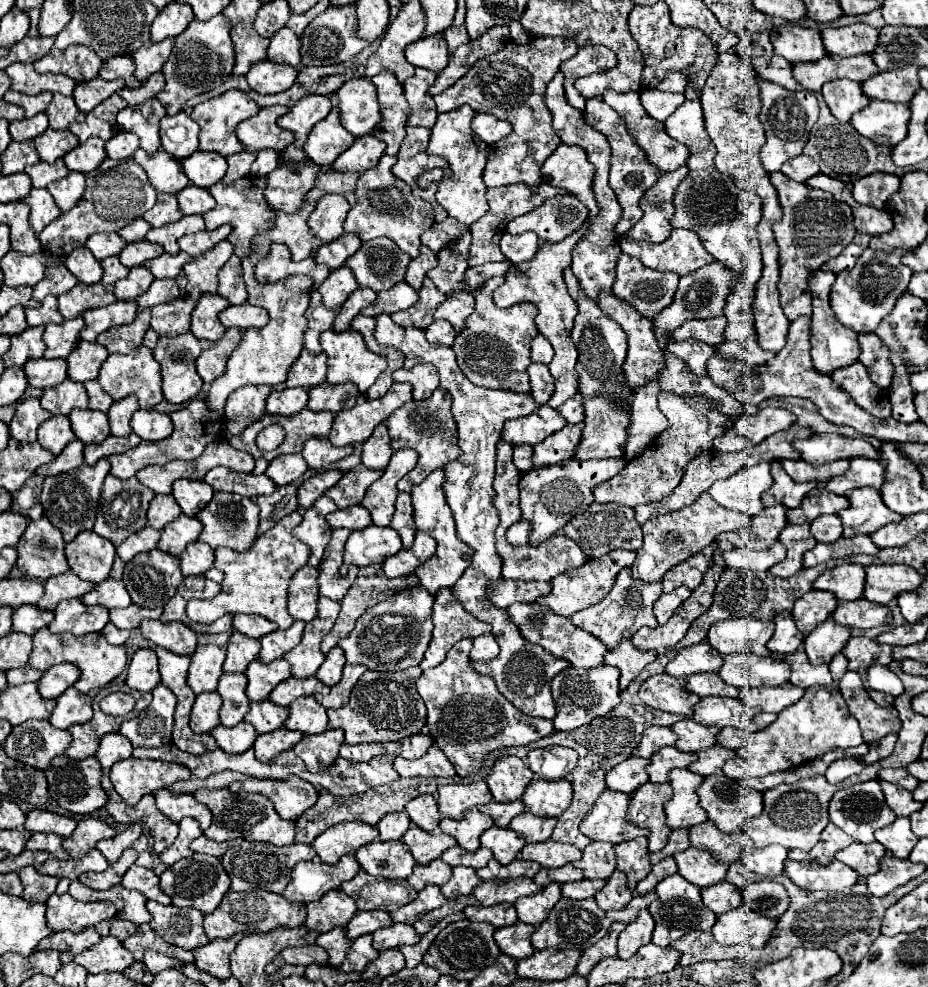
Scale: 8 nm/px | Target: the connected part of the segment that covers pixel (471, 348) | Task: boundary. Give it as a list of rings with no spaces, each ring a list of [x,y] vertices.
[[[494,276],[492,280],[484,284],[484,288],[480,288],[474,294],[476,308],[468,316],[460,334],[456,336],[452,350],[456,352],[460,370],[472,384],[530,394],[530,382],[528,382],[528,366],[532,364],[530,342],[538,336],[538,328],[534,324],[538,310],[532,304],[516,304],[512,308],[498,308],[492,300],[492,292],[500,288],[502,282],[504,278]]]

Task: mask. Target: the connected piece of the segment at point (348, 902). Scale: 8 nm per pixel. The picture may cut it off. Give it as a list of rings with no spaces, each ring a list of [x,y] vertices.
[[[330,890],[318,902],[306,904],[308,918],[306,928],[324,934],[336,926],[346,928],[350,918],[356,914],[356,902],[346,896],[342,890]]]

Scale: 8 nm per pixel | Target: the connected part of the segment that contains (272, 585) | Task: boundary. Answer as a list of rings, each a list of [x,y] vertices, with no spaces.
[[[292,512],[284,520],[278,520],[268,532],[258,536],[252,550],[238,554],[228,548],[216,548],[216,562],[214,566],[224,572],[222,592],[212,600],[190,600],[186,606],[186,614],[192,622],[200,624],[212,624],[218,618],[226,614],[258,614],[278,624],[280,630],[288,630],[294,622],[294,618],[288,614],[288,584],[290,578],[306,566],[308,562],[308,546],[298,542],[292,536],[292,530],[302,522],[300,512]]]

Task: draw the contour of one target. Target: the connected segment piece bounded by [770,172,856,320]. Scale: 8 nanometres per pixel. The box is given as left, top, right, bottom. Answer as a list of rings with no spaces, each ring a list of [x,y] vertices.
[[[772,172],[770,180],[778,190],[780,206],[784,210],[784,218],[774,224],[774,238],[780,246],[780,306],[788,320],[796,320],[802,314],[812,314],[806,282],[808,274],[818,270],[826,260],[840,254],[854,238],[856,228],[852,224],[852,208],[848,208],[848,204],[842,200],[836,200],[832,194],[794,182],[782,172]]]

